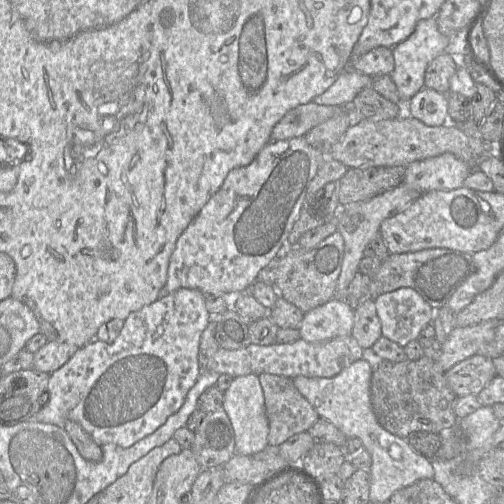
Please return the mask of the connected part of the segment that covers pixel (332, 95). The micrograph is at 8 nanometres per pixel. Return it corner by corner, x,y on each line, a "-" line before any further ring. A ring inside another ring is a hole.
347,68
324,93
316,96
312,102
325,106
350,105
361,90
372,86
372,81
371,76

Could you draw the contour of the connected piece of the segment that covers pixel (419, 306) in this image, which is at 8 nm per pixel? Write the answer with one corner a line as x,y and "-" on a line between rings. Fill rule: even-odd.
400,288
374,299
383,337
404,347
432,322
435,309
412,288

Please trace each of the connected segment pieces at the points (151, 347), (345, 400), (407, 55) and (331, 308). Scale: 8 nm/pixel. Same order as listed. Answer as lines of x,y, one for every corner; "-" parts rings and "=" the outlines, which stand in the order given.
186,288
162,295
155,302
132,312
113,342
94,339
77,349
63,366
50,374
48,400
30,420
61,428
66,421
74,421
100,446
112,443
127,448
155,432
182,407
189,390
202,374
200,340
210,322
206,298
199,290
=
362,357
334,377
295,377
292,381
321,419
332,423
348,439
358,438
362,441
363,448
371,456
368,470
371,478
370,502
387,503
396,491
420,480
433,479
434,469
431,460
416,453
406,439
391,434
378,423
373,412
372,372
372,366
=
435,17
421,20
415,31
403,42
392,48
394,69
390,78
395,83
400,102
406,104
424,88
425,71
430,62
444,53
449,44
449,38
440,33
=
333,298
306,312
298,330
301,340
317,343
350,336
353,323
353,308
343,299

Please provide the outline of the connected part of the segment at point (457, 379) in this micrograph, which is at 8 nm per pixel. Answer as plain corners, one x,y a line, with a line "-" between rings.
474,355
445,372
447,384
457,398
478,395
496,377
493,360

